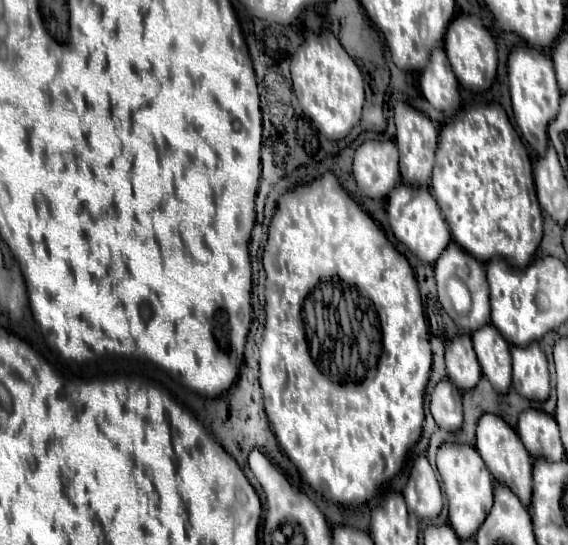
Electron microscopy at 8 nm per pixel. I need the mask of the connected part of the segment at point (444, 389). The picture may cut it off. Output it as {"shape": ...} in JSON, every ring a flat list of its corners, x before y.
{"shape":[[442,379,432,397,430,397,430,411,438,427,456,433,462,429,462,395,450,383,450,379]]}

